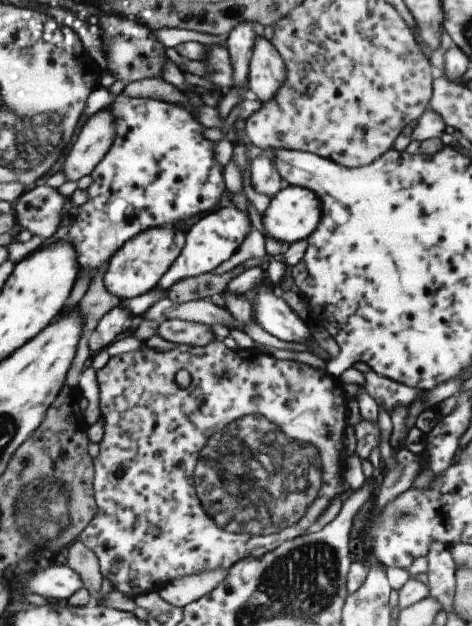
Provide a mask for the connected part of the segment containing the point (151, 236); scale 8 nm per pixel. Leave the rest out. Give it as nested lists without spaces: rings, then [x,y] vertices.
[[[173,226],[149,228],[149,230],[133,236],[110,258],[109,268],[103,279],[107,292],[111,292],[113,296],[117,296],[125,303],[149,292],[151,288],[155,288],[156,284],[159,284],[163,274],[169,270],[172,262],[183,250],[185,242],[186,234]]]

